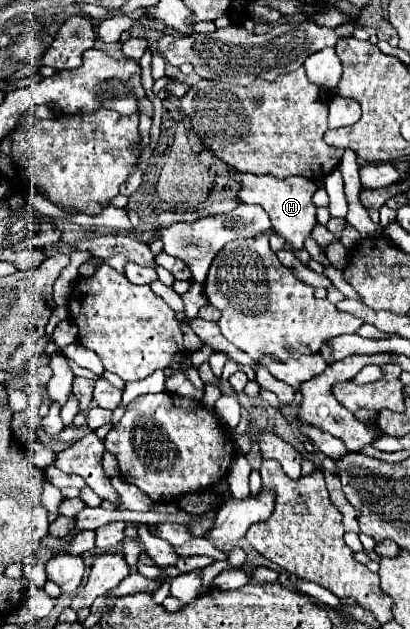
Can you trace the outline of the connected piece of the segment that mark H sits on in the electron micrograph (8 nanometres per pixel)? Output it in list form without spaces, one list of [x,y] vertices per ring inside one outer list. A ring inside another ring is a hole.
[[[232,173],[242,189],[238,191],[238,201],[262,205],[272,221],[272,229],[284,237],[286,245],[292,249],[304,249],[304,241],[310,235],[316,221],[316,207],[312,205],[312,193],[316,191],[316,181],[306,177],[288,177],[278,179],[272,175],[252,175],[252,173]]]

